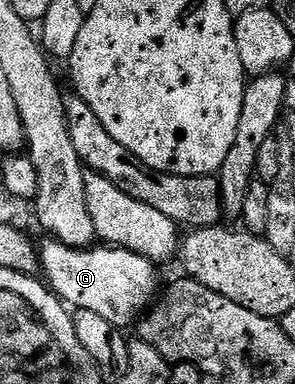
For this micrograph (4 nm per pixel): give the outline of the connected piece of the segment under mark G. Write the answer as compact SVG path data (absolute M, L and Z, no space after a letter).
M48 242L44 258L42 254L42 272L43 268L53 290L72 310L98 314L98 318L116 330L127 324L135 325L152 308L158 296L157 265L124 248L93 246L75 250L58 242Z

